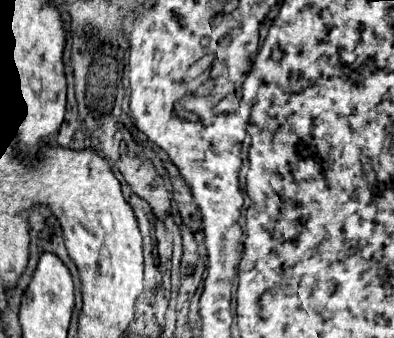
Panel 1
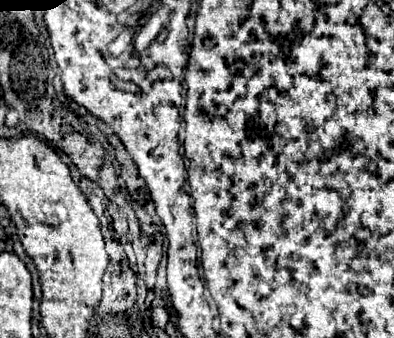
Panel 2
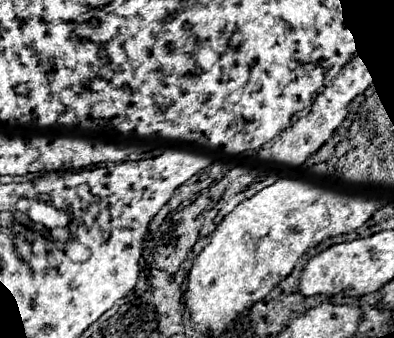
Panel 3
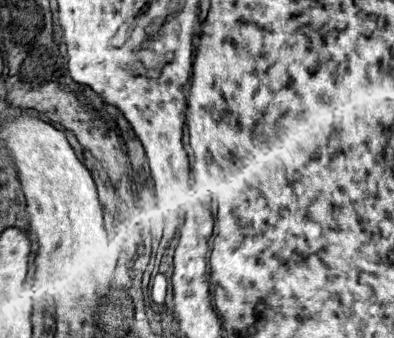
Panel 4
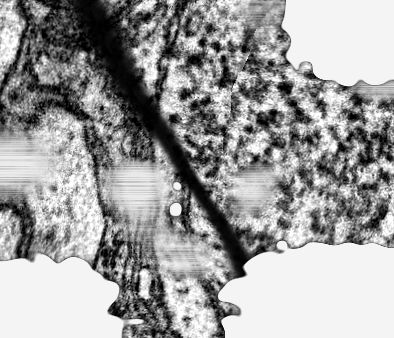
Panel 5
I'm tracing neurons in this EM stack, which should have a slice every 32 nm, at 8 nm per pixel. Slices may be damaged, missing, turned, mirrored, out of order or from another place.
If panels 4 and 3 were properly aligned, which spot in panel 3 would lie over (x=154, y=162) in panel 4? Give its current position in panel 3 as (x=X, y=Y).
(x=186, y=175)

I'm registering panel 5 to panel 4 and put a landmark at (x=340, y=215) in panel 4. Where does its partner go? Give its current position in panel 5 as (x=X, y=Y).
(x=295, y=205)

